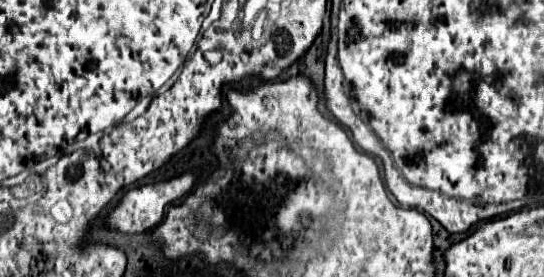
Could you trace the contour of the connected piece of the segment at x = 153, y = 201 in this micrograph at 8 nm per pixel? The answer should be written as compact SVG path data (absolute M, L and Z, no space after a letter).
M187 171L171 181L165 181L165 183L155 183L155 185L143 185L143 187L135 187L131 189L129 193L125 193L125 197L121 199L121 203L111 211L109 215L109 225L111 227L117 227L119 231L123 233L143 233L143 231L149 231L153 229L155 225L159 225L159 221L163 219L163 213L165 213L165 207L183 197L185 193L191 191L193 183L195 183L195 177L197 173L195 171Z

